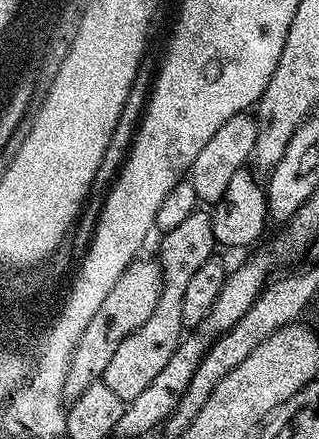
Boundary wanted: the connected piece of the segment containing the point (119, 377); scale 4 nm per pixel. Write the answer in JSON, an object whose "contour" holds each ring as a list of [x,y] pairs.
{"contour":[[[205,211],[188,214],[188,218],[180,222],[176,230],[161,237],[162,249],[156,253],[156,259],[162,267],[162,293],[160,300],[156,302],[156,310],[152,310],[152,316],[148,318],[148,322],[144,322],[144,326],[140,326],[138,330],[128,334],[124,342],[120,342],[116,354],[112,354],[112,362],[108,362],[108,370],[104,370],[102,375],[103,382],[122,400],[135,400],[155,380],[156,374],[164,370],[168,358],[172,358],[172,354],[178,350],[178,343],[184,335],[180,318],[180,302],[184,302],[184,289],[188,287],[192,274],[196,274],[196,270],[200,270],[200,266],[204,266],[204,262],[208,262],[208,258],[216,252],[211,213]]]}

